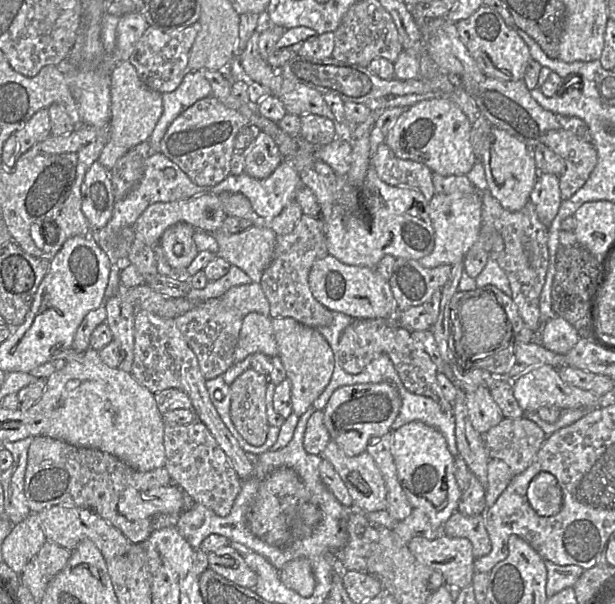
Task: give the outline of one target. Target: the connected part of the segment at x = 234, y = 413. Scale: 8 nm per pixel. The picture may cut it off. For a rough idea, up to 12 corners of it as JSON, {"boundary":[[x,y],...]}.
{"boundary":[[249,368],[229,385],[231,420],[265,442],[266,376]]}

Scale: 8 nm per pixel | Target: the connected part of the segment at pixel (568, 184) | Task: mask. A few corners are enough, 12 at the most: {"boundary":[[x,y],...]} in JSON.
{"boundary":[[561,129],[543,143],[564,160],[561,199],[583,186],[594,169],[592,142]]}

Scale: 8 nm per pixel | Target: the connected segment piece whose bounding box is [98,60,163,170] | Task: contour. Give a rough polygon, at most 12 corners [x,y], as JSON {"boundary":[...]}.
{"boundary":[[128,60],[111,72],[110,137],[98,162],[111,170],[149,140],[162,94]]}

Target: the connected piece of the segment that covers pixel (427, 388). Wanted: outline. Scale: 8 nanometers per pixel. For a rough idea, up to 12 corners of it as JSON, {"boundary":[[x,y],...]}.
{"boundary":[[391,318],[356,319],[343,331],[345,372],[389,356],[405,389],[454,416],[423,344]]}

